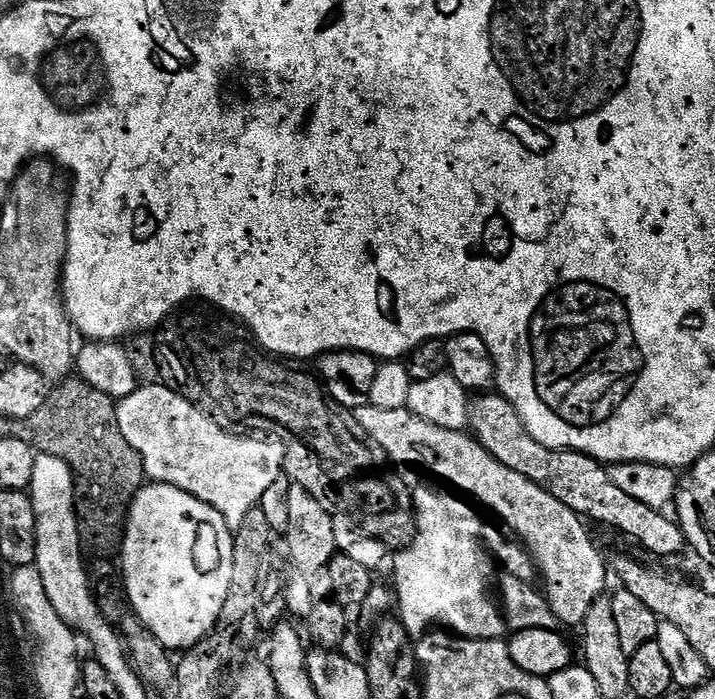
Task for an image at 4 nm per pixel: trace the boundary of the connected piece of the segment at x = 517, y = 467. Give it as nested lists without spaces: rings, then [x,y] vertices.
[[[485,390],[471,397],[468,405],[468,428],[471,435],[476,437],[476,441],[494,459],[502,462],[502,466],[510,466],[510,470],[515,470],[517,474],[530,478],[530,482],[542,486],[542,490],[546,490],[546,494],[554,494],[554,498],[558,498],[558,502],[562,502],[562,506],[570,506],[570,510],[577,512],[581,518],[587,518],[593,525],[595,525],[594,523],[605,524],[606,527],[613,528],[614,531],[621,532],[624,536],[629,536],[634,543],[641,544],[652,556],[676,556],[683,548],[686,548],[684,532],[671,515],[669,515],[670,517],[663,516],[666,514],[661,509],[651,508],[643,502],[638,502],[636,498],[630,497],[610,478],[608,468],[592,456],[572,452],[568,448],[542,446],[542,442],[535,440],[530,434],[530,430],[526,430],[516,407],[505,396],[500,395],[499,391]]]

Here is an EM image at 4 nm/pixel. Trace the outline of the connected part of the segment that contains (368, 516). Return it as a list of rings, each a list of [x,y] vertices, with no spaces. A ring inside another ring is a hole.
[[[386,468],[370,474],[368,478],[344,482],[341,491],[346,494],[346,502],[342,506],[349,508],[349,518],[356,523],[357,528],[369,536],[379,536],[384,547],[389,550],[399,550],[408,547],[416,536],[416,518],[414,515],[414,492],[404,485],[400,476],[391,476]],[[356,500],[356,502],[350,502]]]

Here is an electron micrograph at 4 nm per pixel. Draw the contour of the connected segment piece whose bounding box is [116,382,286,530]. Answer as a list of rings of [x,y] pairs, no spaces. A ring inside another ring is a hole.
[[[157,382],[137,386],[130,395],[118,401],[116,405],[118,426],[126,442],[130,442],[134,450],[138,450],[144,463],[145,477],[149,481],[157,484],[173,484],[178,486],[178,490],[186,490],[186,494],[194,494],[194,498],[214,506],[214,510],[218,510],[218,514],[226,518],[228,528],[238,530],[242,522],[246,522],[246,514],[257,508],[262,494],[266,494],[266,489],[282,475],[286,463],[283,448],[285,445],[264,440],[268,438],[237,434],[227,428],[220,428],[201,408],[196,407],[175,387],[163,388],[162,385],[163,383]]]

